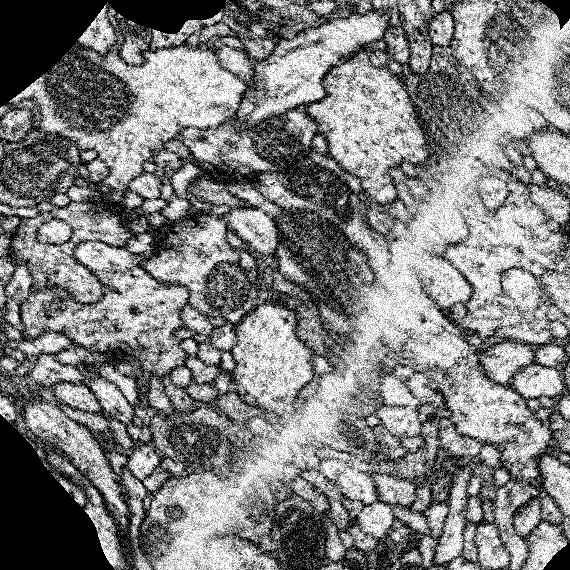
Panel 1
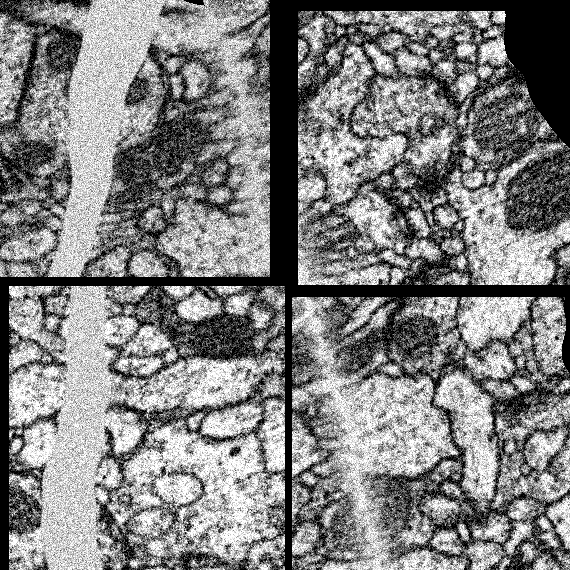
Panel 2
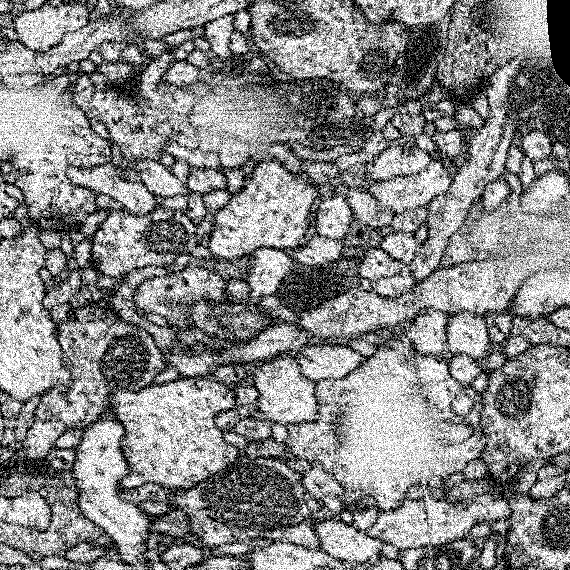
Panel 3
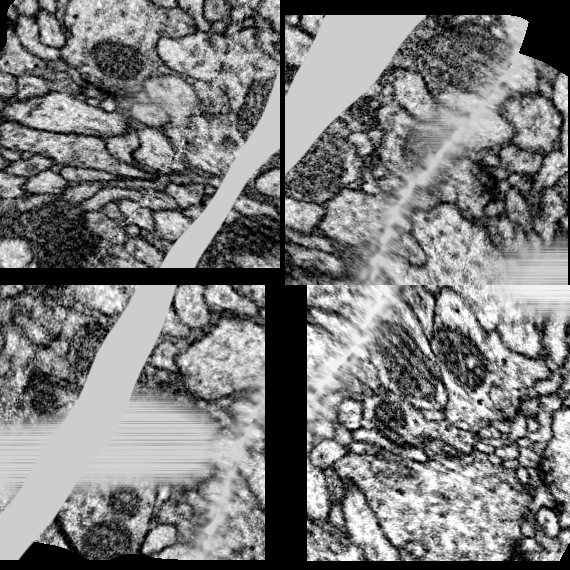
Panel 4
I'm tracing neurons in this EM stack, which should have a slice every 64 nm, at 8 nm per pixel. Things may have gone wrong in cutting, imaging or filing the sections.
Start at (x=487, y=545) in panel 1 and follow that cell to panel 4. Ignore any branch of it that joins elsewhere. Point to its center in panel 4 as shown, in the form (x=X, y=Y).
(x=2, y=183)

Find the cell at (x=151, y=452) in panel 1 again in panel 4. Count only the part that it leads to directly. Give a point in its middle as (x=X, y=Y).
(x=156, y=539)

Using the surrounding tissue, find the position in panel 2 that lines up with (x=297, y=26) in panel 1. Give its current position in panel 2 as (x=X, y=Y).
(x=502, y=419)

